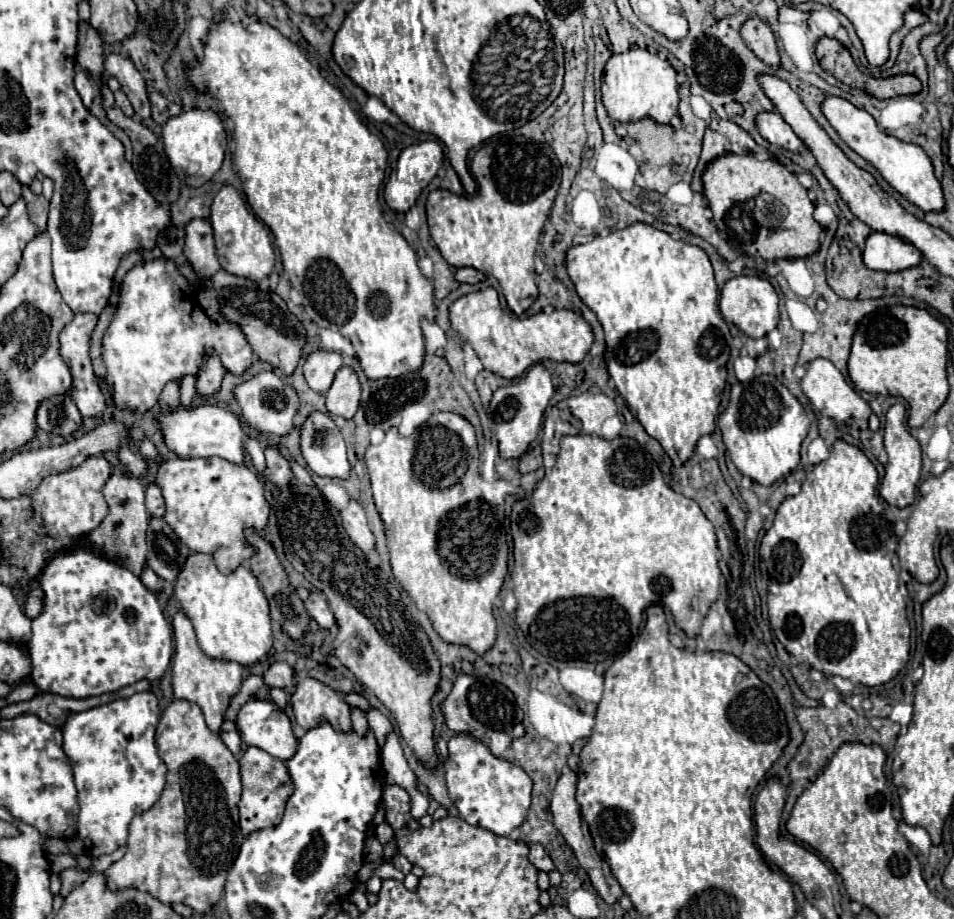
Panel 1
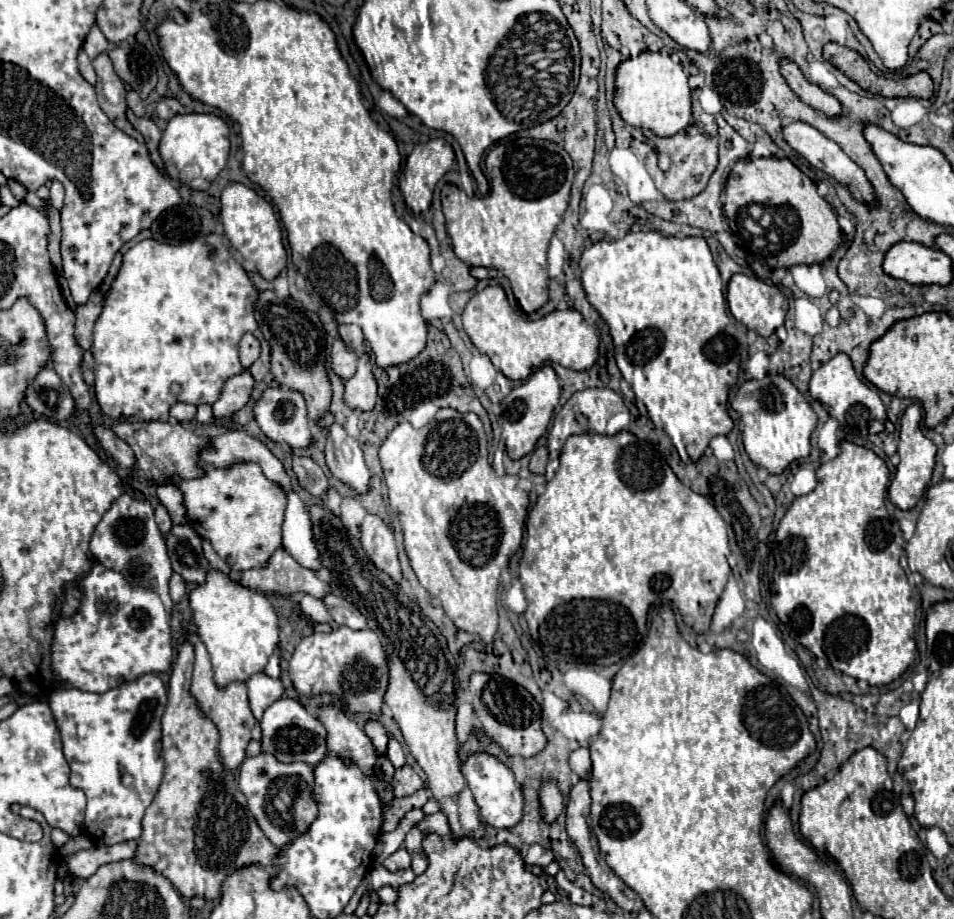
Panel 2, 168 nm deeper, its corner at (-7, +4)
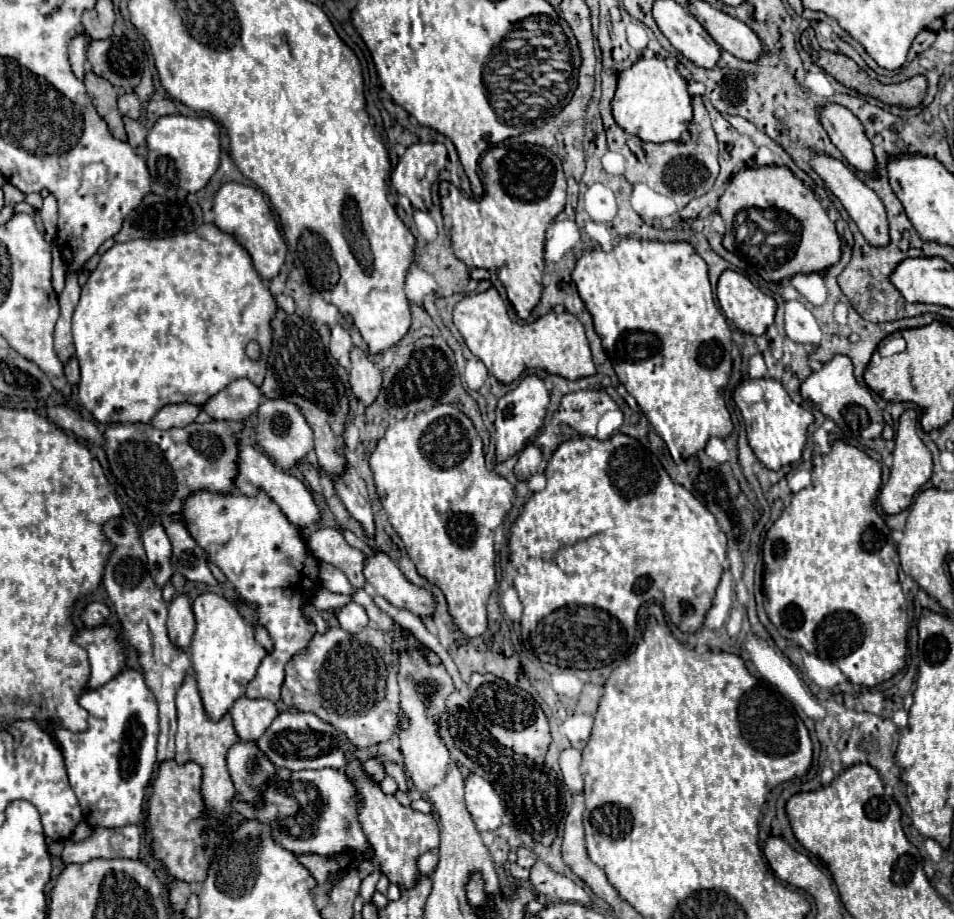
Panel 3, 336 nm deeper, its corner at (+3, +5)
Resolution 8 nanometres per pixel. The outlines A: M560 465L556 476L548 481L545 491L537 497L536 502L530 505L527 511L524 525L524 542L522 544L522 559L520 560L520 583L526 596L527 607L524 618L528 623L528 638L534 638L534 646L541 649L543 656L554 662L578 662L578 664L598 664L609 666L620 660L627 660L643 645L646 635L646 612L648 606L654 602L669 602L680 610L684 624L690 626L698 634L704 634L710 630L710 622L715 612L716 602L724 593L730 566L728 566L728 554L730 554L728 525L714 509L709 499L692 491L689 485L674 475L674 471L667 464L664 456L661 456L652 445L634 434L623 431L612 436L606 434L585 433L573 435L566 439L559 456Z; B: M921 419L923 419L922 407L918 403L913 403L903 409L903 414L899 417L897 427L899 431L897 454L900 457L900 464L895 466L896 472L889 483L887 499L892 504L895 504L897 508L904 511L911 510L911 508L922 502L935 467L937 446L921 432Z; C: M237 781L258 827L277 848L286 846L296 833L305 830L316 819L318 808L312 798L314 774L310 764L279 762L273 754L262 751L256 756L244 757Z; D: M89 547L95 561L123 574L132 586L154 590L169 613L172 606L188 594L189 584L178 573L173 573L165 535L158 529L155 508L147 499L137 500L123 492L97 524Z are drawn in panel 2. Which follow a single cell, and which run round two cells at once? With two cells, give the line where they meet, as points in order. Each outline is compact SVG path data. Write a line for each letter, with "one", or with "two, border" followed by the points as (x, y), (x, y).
A: one
B: one
C: one
D: two, border (172, 572), (168, 580), (168, 594), (173, 604)

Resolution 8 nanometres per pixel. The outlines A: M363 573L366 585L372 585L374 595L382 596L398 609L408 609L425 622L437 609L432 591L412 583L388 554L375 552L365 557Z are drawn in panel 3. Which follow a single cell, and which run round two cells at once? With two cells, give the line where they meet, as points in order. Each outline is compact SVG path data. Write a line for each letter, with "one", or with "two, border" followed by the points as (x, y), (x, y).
A: one

